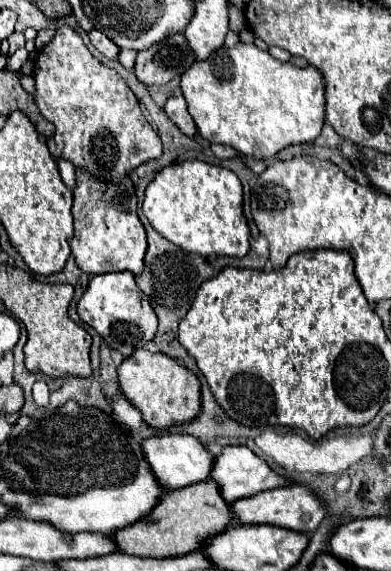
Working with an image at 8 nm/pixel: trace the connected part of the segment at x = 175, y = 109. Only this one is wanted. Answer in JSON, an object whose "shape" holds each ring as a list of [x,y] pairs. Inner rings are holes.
{"shape":[[[176,93],[172,97],[168,97],[166,105],[164,105],[164,111],[166,115],[170,117],[170,121],[188,137],[194,137],[196,133],[196,123],[194,119],[190,117],[188,113],[188,105],[186,105],[186,99],[182,93]]]}

